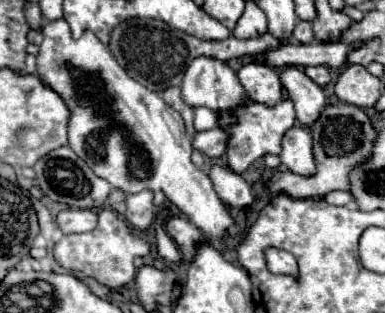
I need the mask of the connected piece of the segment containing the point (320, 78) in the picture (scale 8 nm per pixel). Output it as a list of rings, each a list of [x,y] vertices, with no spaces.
[[[307,66],[305,70],[303,70],[315,84],[319,84],[319,86],[325,86],[327,82],[329,82],[329,70],[325,68],[325,66]]]

